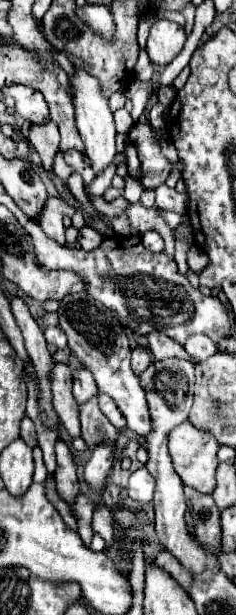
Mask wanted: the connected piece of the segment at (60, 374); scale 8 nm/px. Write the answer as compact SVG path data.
M54 363L50 369L50 389L52 389L52 403L54 411L64 425L64 429L76 437L80 435L80 421L78 421L78 405L72 395L72 371L66 363Z

